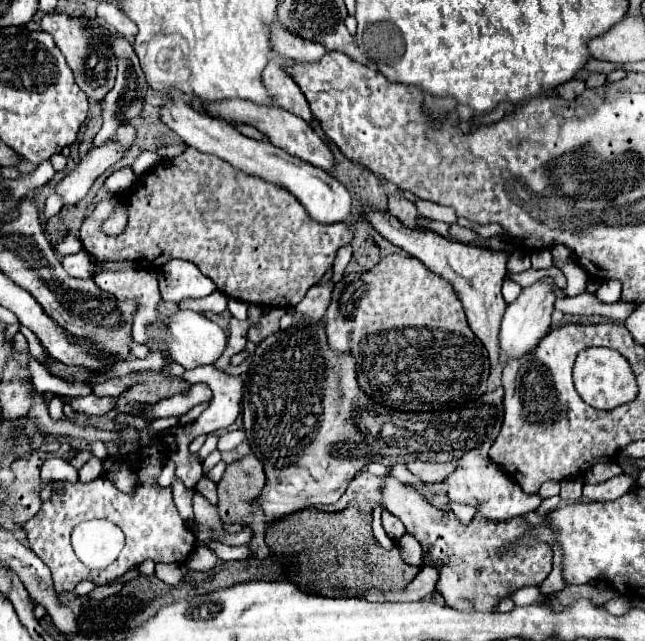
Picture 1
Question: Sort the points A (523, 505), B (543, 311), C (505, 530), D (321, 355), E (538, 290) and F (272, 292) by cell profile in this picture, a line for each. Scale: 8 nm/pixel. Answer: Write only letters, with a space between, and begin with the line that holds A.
A
B E
C
D
F

